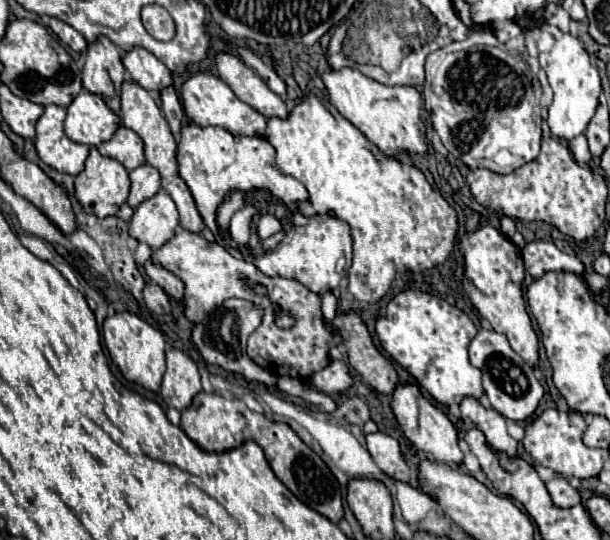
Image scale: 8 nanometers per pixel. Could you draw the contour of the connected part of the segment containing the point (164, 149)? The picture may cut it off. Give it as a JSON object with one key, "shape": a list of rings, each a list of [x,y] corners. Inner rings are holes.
{"shape":[[[123,82],[121,86],[121,122],[123,126],[131,128],[133,132],[137,132],[145,144],[145,160],[147,164],[155,166],[161,174],[161,188],[173,198],[173,202],[177,204],[177,210],[179,210],[179,220],[181,220],[181,226],[191,230],[191,232],[201,232],[205,226],[203,226],[203,220],[195,208],[195,202],[193,202],[193,196],[187,188],[187,184],[181,180],[179,172],[177,172],[177,160],[175,160],[175,150],[177,150],[177,144],[175,144],[175,138],[169,130],[169,124],[167,120],[163,118],[157,102],[153,100],[153,94],[149,94],[149,90],[141,90],[141,86],[137,86],[137,82]]]}

